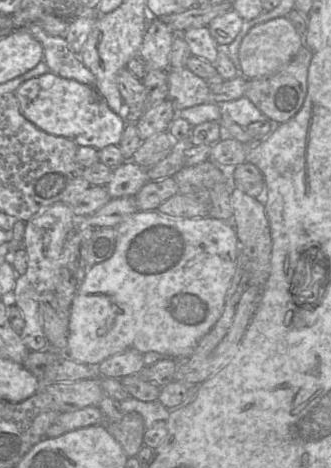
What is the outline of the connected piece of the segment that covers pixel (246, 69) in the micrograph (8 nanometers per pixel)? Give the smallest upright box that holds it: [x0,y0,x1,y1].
[239,17,302,80]

